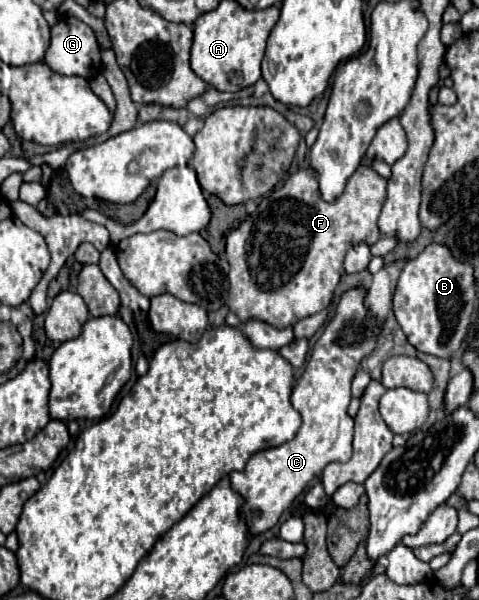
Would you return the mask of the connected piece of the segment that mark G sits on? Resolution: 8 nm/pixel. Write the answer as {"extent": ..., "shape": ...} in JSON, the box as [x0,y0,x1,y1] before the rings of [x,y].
{"extent":[45,16,101,80],"shape":[[[61,16],[57,24],[51,28],[51,46],[45,52],[45,64],[65,76],[81,76],[85,80],[91,80],[101,74],[101,48],[97,44],[95,32],[81,20],[73,16]]]}

